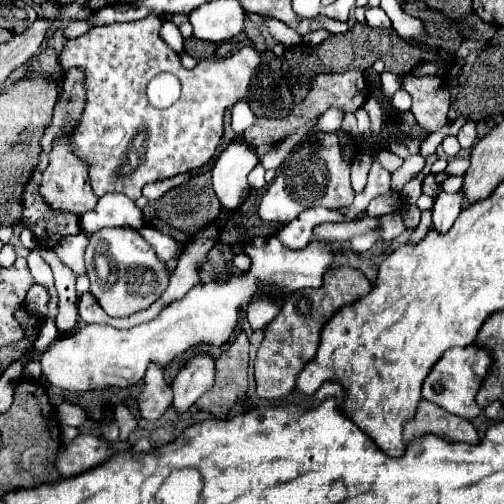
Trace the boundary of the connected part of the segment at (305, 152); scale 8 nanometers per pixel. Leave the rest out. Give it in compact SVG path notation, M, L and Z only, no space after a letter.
M317 133L315 141L309 137L295 151L291 151L291 155L279 167L277 177L269 185L267 193L261 197L261 219L265 223L289 223L307 207L347 207L355 197L355 191L349 183L349 171L351 165L343 159L339 137L335 133Z

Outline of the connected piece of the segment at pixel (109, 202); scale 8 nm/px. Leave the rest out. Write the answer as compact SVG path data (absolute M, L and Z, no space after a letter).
M113 193L113 195L101 197L97 207L81 217L81 223L87 233L95 233L103 227L141 229L143 227L143 213L135 205L135 201L129 201L121 193Z

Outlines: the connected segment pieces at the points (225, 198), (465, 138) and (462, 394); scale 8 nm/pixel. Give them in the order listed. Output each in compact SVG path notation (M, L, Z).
M229 143L213 165L213 189L221 201L221 207L235 211L249 195L247 175L259 163L253 147L245 143Z
M473 121L465 123L465 125L459 129L459 133L457 133L457 139L459 139L459 143L461 143L461 147L463 147L463 149L469 149L469 147L473 147L473 143L475 143L475 139L477 139L475 123L473 123Z
M477 343L467 345L467 347L449 349L441 357L441 361L435 363L433 371L425 379L425 383L423 383L423 399L443 407L445 411L449 411L453 415L459 415L459 417L471 421L481 413L481 407L477 407L477 403L475 403L475 395L481 389L481 383L487 377L491 365L493 365L491 353L485 347L479 347Z

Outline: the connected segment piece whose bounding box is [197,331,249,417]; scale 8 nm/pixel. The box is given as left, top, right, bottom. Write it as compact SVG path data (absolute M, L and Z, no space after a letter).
M243 331L231 343L229 351L215 361L215 383L197 401L199 411L207 411L213 417L227 417L235 401L247 393L247 355L249 341Z

